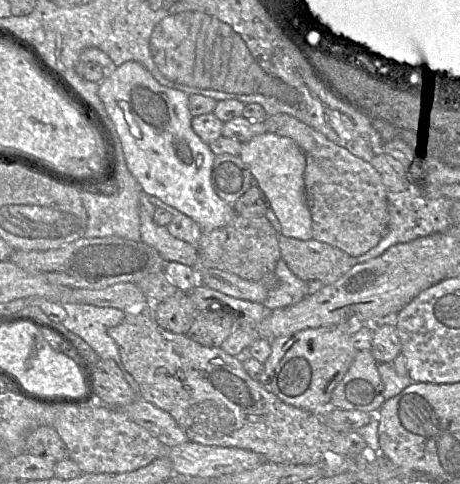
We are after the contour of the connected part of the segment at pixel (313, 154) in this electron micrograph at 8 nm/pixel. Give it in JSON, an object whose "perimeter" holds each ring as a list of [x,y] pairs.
{"perimeter":[[[276,114],[267,117],[263,124],[266,132],[294,140],[305,155],[305,197],[312,219],[312,239],[326,243],[352,257],[363,255],[375,247],[385,235],[389,221],[386,189],[380,174],[368,162],[355,157],[347,149],[334,144],[322,133],[291,115]]]}

